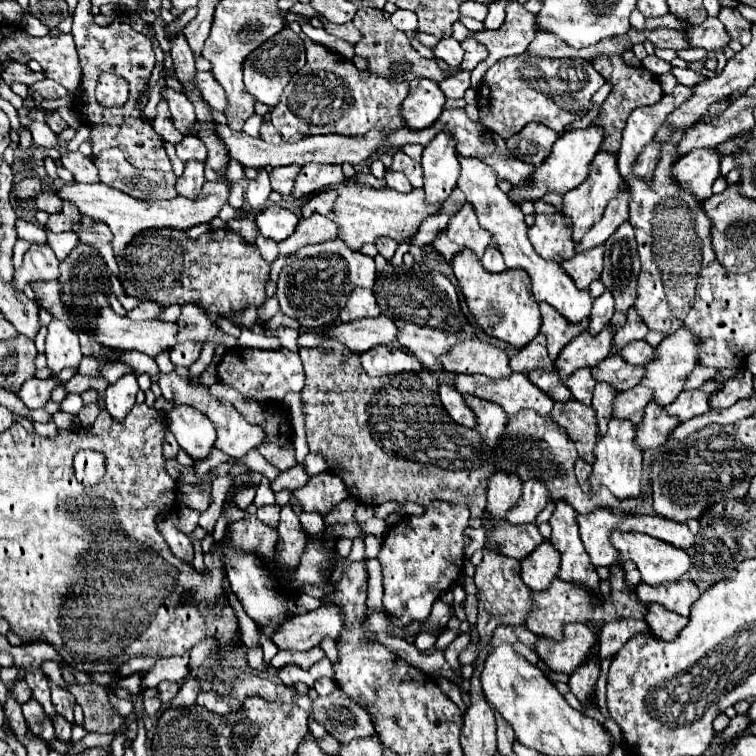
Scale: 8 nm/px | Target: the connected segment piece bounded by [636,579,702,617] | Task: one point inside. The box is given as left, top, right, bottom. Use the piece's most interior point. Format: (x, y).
(678, 597)

